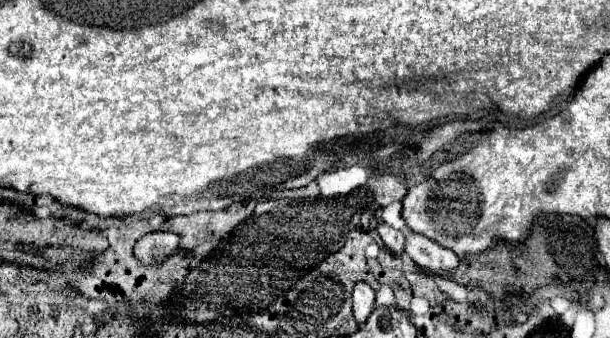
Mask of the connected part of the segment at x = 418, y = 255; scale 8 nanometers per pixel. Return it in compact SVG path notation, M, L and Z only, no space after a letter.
M408 234L406 236L406 254L422 268L428 268L432 272L448 272L454 270L460 262L460 258L452 252L442 248L440 244L432 242L430 238L422 234Z

